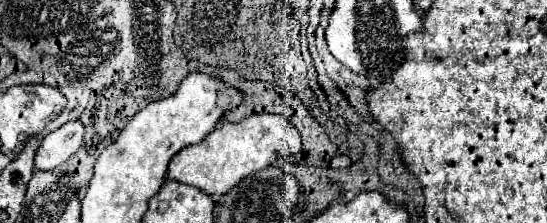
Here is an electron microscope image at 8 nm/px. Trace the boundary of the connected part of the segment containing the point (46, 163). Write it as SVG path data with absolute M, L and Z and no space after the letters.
M80 120L68 122L68 124L60 126L58 130L50 132L36 150L34 168L52 170L52 168L60 166L64 160L68 160L80 148L82 136L84 136L84 126Z

